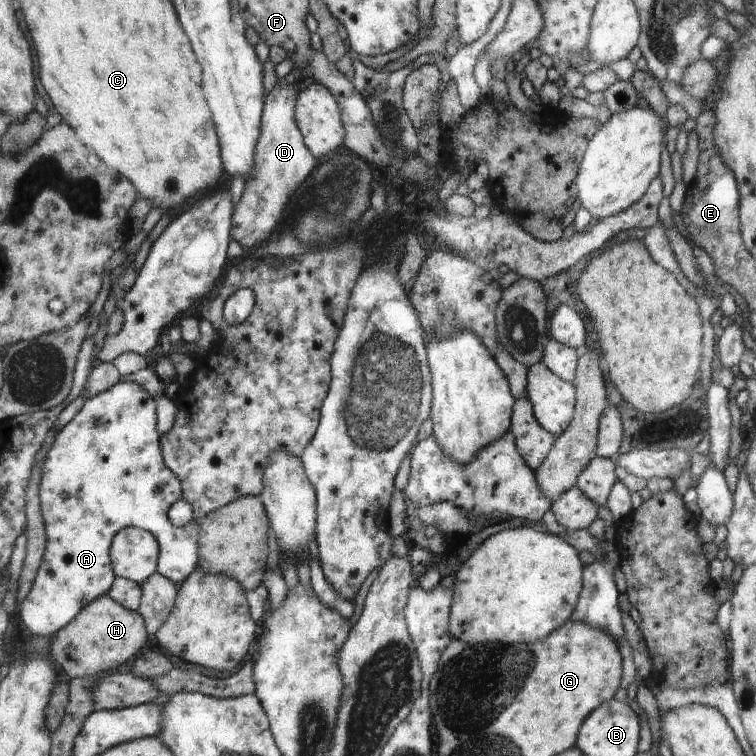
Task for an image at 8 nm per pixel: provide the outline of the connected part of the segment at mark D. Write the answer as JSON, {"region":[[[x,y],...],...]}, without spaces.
{"region":[[[282,79],[266,96],[265,116],[262,118],[262,134],[256,148],[254,174],[244,186],[244,194],[234,204],[233,236],[244,248],[254,248],[268,240],[272,230],[282,218],[290,194],[317,169],[314,154],[306,147],[301,128],[297,124],[298,87],[281,84]]]}

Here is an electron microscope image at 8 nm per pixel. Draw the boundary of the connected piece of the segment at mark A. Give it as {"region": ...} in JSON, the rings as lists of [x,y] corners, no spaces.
{"region":[[[132,381],[120,382],[120,384],[114,386],[111,390],[87,400],[85,407],[59,432],[54,447],[52,447],[49,452],[48,462],[43,466],[43,470],[43,484],[41,485],[40,499],[49,535],[49,542],[42,569],[39,571],[39,576],[33,585],[28,599],[23,602],[23,608],[21,611],[23,621],[33,633],[54,638],[60,630],[63,630],[72,624],[72,622],[78,617],[78,614],[81,614],[86,606],[90,606],[90,604],[96,602],[98,598],[106,598],[106,596],[110,596],[118,578],[117,572],[113,566],[113,542],[122,530],[131,526],[151,531],[152,534],[158,538],[158,541],[161,544],[159,572],[160,574],[164,574],[166,578],[170,578],[170,580],[178,586],[189,581],[190,576],[192,576],[192,574],[194,574],[194,572],[196,572],[201,566],[202,520],[192,520],[192,522],[186,524],[186,526],[176,526],[176,524],[170,520],[170,510],[172,510],[172,506],[174,506],[178,500],[185,498],[185,483],[182,482],[182,478],[180,478],[180,476],[170,468],[169,464],[166,463],[165,450],[162,445],[162,434],[160,434],[160,430],[158,430],[158,406],[156,406],[156,398],[154,398],[144,386]]]}

